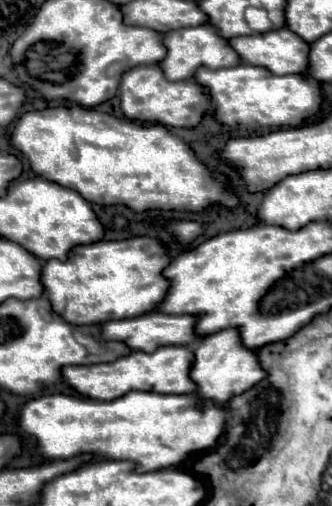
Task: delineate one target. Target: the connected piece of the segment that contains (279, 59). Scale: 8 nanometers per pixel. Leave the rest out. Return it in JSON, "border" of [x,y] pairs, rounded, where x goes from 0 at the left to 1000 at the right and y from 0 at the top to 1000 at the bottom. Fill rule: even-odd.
{"border":[[[867,55],[843,59],[813,59],[795,67],[765,67],[765,71],[711,71],[687,79],[693,95],[723,111],[729,123],[759,126],[759,130],[789,130],[813,138],[819,146],[916,146],[928,134],[928,87],[880,67]]]}

